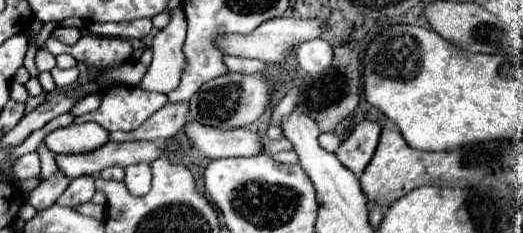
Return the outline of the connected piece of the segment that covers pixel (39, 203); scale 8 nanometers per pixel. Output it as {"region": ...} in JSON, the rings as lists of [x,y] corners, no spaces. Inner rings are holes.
{"region":[[[58,171],[52,179],[46,179],[46,181],[42,181],[36,189],[32,189],[32,191],[26,195],[26,203],[30,203],[32,207],[36,207],[38,211],[48,209],[48,207],[52,207],[52,205],[56,203],[56,199],[64,193],[64,189],[68,187],[68,183],[70,183],[70,179]]]}

